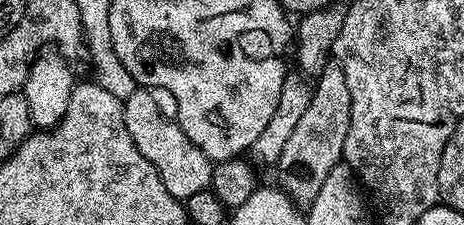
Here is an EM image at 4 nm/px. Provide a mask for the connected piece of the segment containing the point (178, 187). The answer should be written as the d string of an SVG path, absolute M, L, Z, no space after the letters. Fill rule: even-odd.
M137 86L136 91L130 93L128 99L123 100L124 120L130 137L134 137L134 145L138 145L138 153L142 153L142 157L146 157L146 161L150 161L154 169L158 169L158 177L162 177L162 185L166 185L167 191L176 199L183 201L194 197L194 193L202 193L211 188L214 163L206 157L206 153L202 153L202 149L198 149L198 145L194 145L194 141L190 141L190 137L186 137L175 114L170 110L171 103L172 95L169 91L164 91L160 87Z

